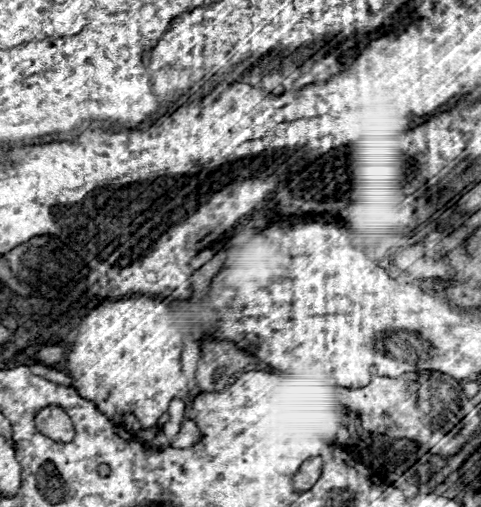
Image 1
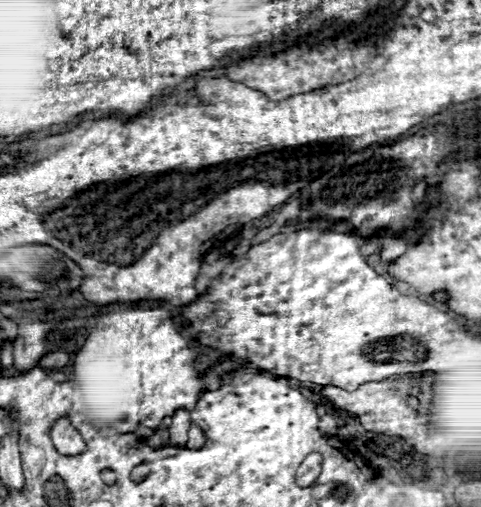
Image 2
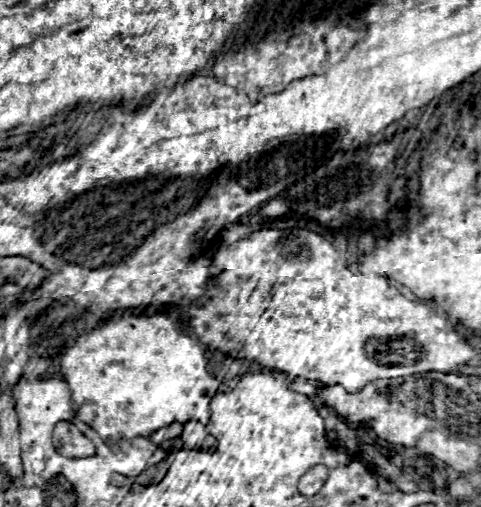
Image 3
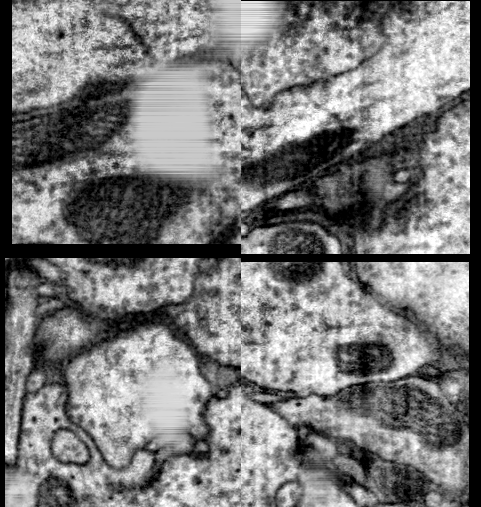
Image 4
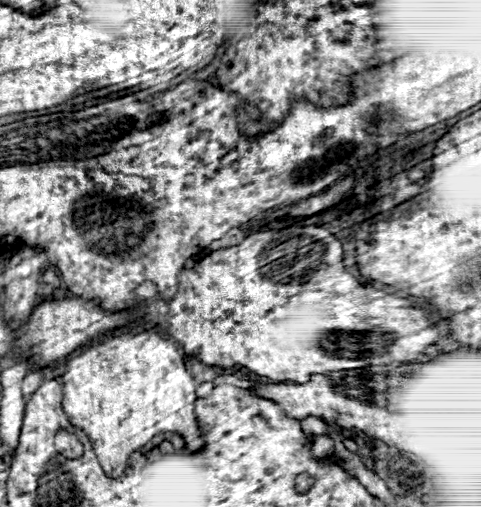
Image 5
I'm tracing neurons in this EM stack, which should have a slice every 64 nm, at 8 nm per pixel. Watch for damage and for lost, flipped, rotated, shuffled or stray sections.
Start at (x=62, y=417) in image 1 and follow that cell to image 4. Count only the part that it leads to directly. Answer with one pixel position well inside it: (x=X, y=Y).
(x=67, y=447)

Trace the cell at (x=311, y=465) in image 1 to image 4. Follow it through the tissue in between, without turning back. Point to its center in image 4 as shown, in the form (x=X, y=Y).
(x=289, y=496)

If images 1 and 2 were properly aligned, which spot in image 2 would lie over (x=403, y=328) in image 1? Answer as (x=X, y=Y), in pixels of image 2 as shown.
(x=409, y=334)

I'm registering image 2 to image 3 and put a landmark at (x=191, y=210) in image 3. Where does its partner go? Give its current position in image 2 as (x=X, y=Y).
(x=197, y=210)

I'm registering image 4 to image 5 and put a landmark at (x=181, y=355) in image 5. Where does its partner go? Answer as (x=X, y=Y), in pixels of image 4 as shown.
(x=193, y=359)

